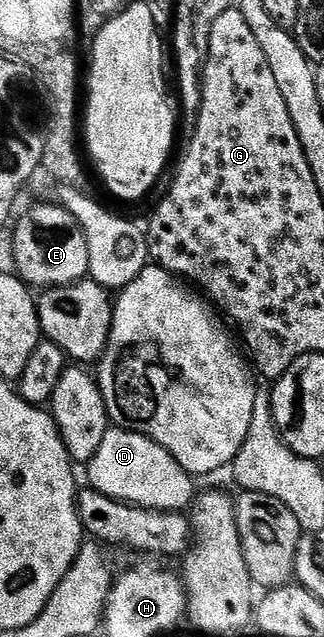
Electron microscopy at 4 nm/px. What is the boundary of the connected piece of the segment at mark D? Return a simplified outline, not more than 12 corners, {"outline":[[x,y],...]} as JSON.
{"outline":[[108,427],[85,472],[101,494],[183,512],[196,481],[150,435]]}

